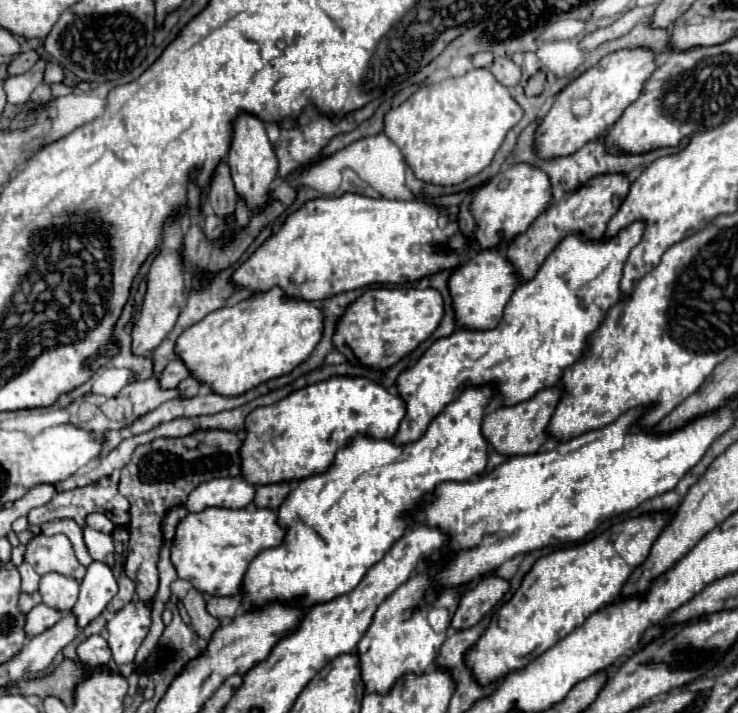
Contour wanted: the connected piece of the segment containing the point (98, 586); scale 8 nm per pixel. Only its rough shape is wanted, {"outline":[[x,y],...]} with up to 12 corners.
{"outline":[[93,561],[73,607],[83,629],[115,593],[107,563]]}

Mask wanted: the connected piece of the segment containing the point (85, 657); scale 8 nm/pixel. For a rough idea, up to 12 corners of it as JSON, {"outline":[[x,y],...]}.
{"outline":[[101,635],[79,643],[77,657],[89,667],[111,661],[111,649]]}

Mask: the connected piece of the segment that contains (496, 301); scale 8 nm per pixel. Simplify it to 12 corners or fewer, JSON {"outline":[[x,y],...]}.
{"outline":[[493,249],[449,277],[455,321],[495,329],[521,281]]}

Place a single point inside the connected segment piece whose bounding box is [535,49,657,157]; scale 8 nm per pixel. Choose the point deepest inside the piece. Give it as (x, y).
(586, 108)

